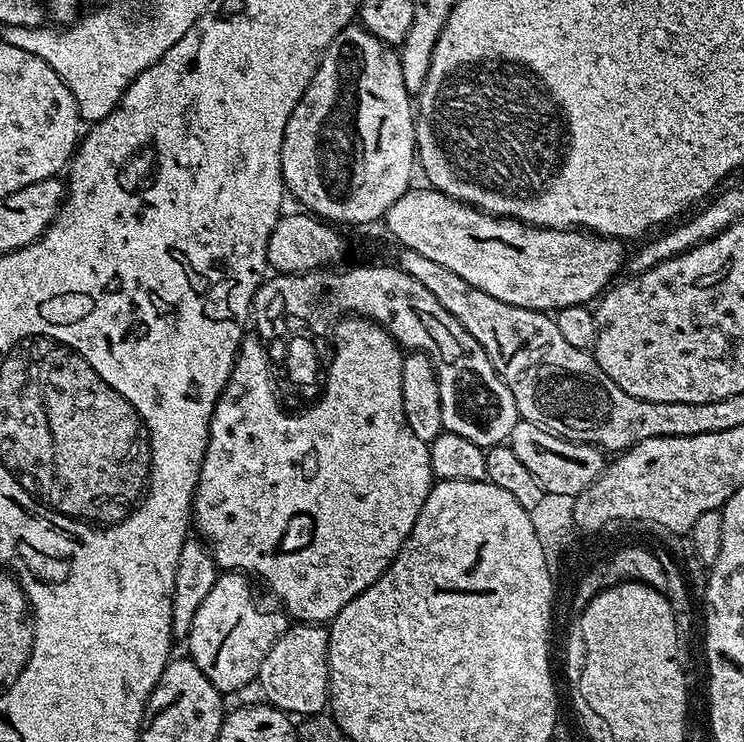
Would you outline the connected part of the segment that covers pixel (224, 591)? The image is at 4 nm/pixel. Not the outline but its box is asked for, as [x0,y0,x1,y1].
[186,571,290,694]

